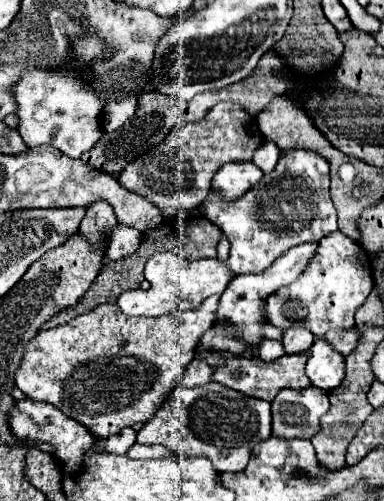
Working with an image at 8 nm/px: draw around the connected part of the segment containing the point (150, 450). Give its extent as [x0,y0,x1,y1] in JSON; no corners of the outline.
[128,443,176,459]

